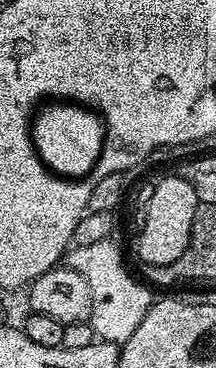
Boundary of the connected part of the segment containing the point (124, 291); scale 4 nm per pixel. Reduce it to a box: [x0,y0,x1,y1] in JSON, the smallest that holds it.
[64,237,154,345]

